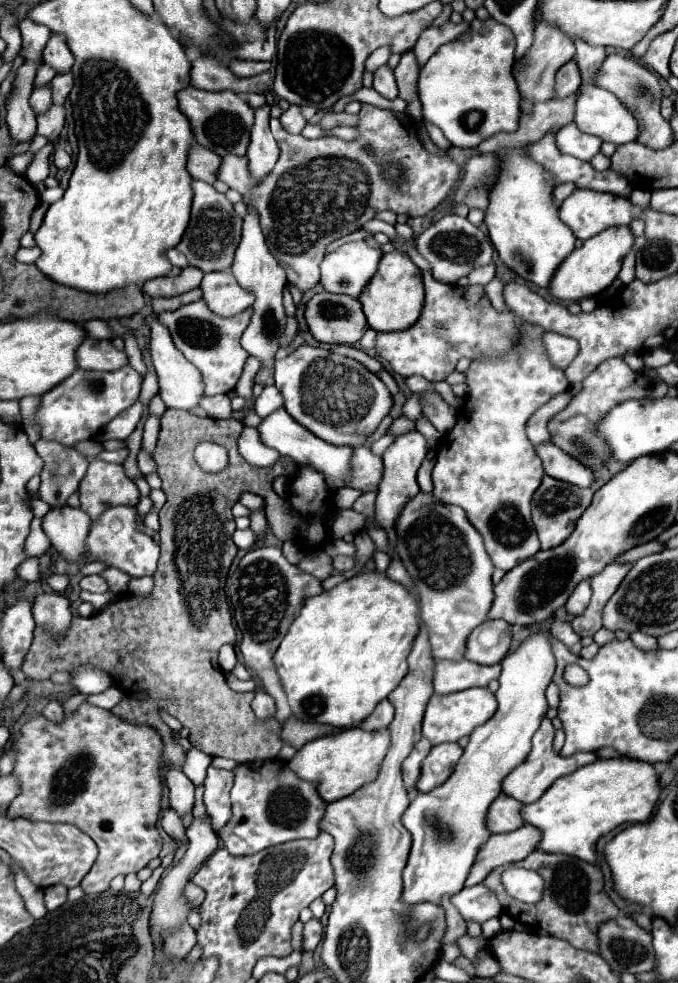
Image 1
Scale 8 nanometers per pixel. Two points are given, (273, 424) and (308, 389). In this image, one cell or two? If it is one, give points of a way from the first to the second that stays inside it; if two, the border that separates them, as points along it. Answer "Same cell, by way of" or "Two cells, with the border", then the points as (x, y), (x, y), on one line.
Two cells, with the border (284, 407), (301, 426), (308, 428), (317, 438), (337, 446), (351, 445), (351, 448), (354, 449)

